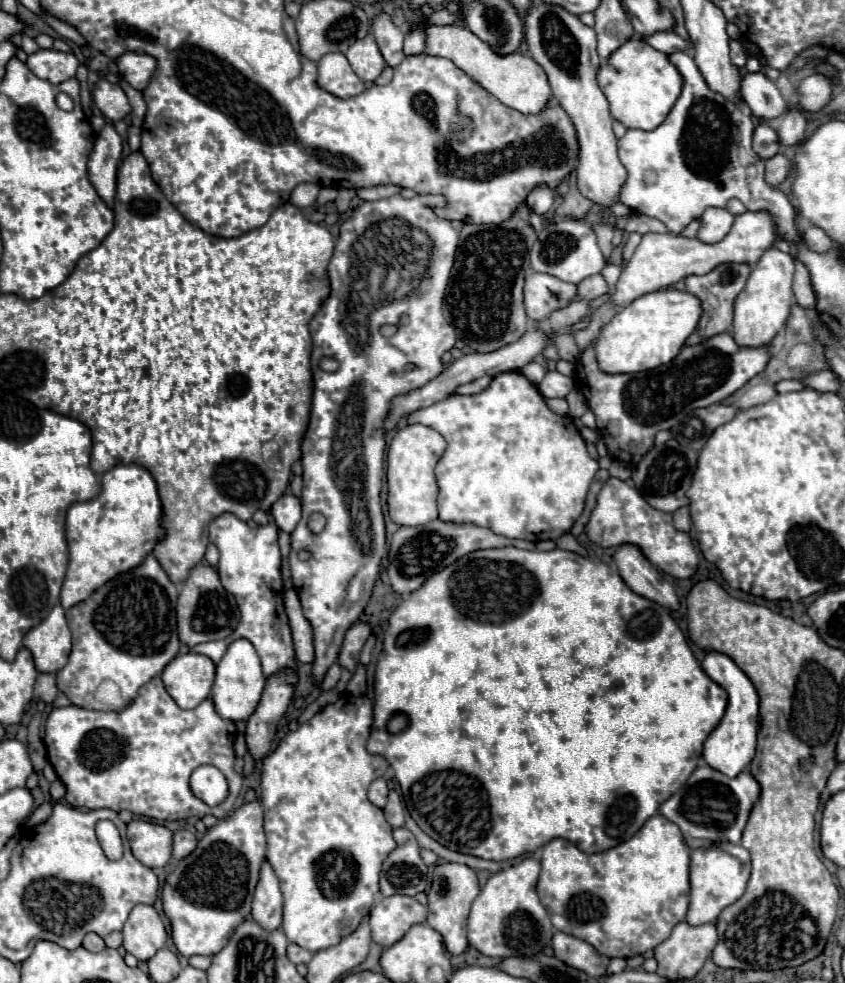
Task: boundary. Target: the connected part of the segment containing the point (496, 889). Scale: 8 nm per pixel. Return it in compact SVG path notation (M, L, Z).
M527 857L519 865L503 869L487 879L467 917L469 945L473 945L483 955L499 959L537 955L547 945L551 945L555 929L535 891L539 869L539 861Z

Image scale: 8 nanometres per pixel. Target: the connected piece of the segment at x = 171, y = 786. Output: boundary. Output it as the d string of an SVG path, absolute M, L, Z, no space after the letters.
M153 677L149 683L145 683L145 685L139 689L137 699L135 699L129 707L125 707L123 711L89 711L89 709L81 709L81 707L75 707L75 705L71 705L71 707L55 707L55 709L49 713L49 717L47 717L45 729L47 729L47 739L43 737L43 741L45 741L45 747L47 747L47 757L49 757L51 765L55 767L57 777L65 783L65 789L67 789L67 793L65 793L65 797L63 797L65 803L69 803L69 805L73 805L73 807L81 807L81 809L103 809L103 807L105 807L105 809L113 809L113 811L129 809L129 811L135 813L135 815L143 815L143 817L151 817L151 819L159 819L159 821L179 821L179 819L189 819L189 817L201 819L201 817L205 817L205 815L211 815L213 811L211 811L211 807L207 807L205 803L201 803L197 797L193 797L193 793L191 793L191 789L189 789L189 775L191 775L193 769L197 769L199 765L213 765L213 767L217 767L217 769L225 775L225 779L229 781L231 797L227 799L227 805L223 805L223 815L227 815L227 813L233 809L233 803L235 803L235 799L237 799L237 795L239 795L239 789L241 789L241 781L243 781L243 779L241 779L241 775L237 775L237 773L233 771L233 761L235 761L235 753L233 753L235 723L229 721L229 719L219 717L219 715L215 713L215 709L213 709L211 699L205 699L199 707L195 707L195 709L191 709L191 711L181 709L181 707L169 697L169 693L165 691L165 687L163 687L163 683L161 683L161 677Z

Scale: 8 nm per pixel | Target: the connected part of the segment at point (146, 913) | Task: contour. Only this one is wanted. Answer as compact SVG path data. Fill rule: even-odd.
M135 905L121 933L123 949L139 961L149 961L167 941L163 921L151 905Z

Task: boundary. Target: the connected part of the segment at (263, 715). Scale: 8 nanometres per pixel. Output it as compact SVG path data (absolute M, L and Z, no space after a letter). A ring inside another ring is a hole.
M285 671L281 675L267 679L263 697L255 713L249 717L247 729L245 729L247 749L255 763L261 763L263 757L271 753L277 723L287 711L295 681L297 681L297 675L291 671Z

